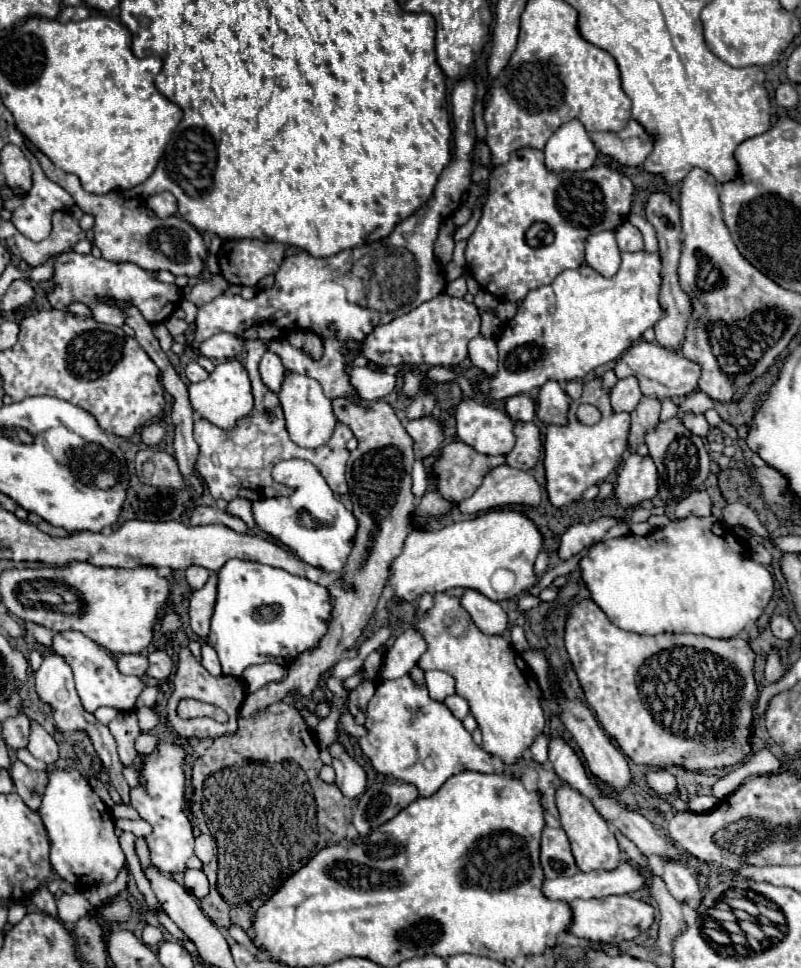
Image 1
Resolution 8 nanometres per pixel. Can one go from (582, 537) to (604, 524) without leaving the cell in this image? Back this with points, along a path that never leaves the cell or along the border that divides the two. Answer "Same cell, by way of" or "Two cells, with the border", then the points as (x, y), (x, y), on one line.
Same cell, by way of (593, 532)

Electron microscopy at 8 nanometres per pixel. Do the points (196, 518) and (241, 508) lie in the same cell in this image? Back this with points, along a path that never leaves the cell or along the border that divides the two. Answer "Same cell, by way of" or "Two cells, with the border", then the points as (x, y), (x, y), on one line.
Two cells, with the border (226, 510), (229, 515), (233, 515), (233, 517), (242, 519), (246, 523), (246, 526), (248, 528)

